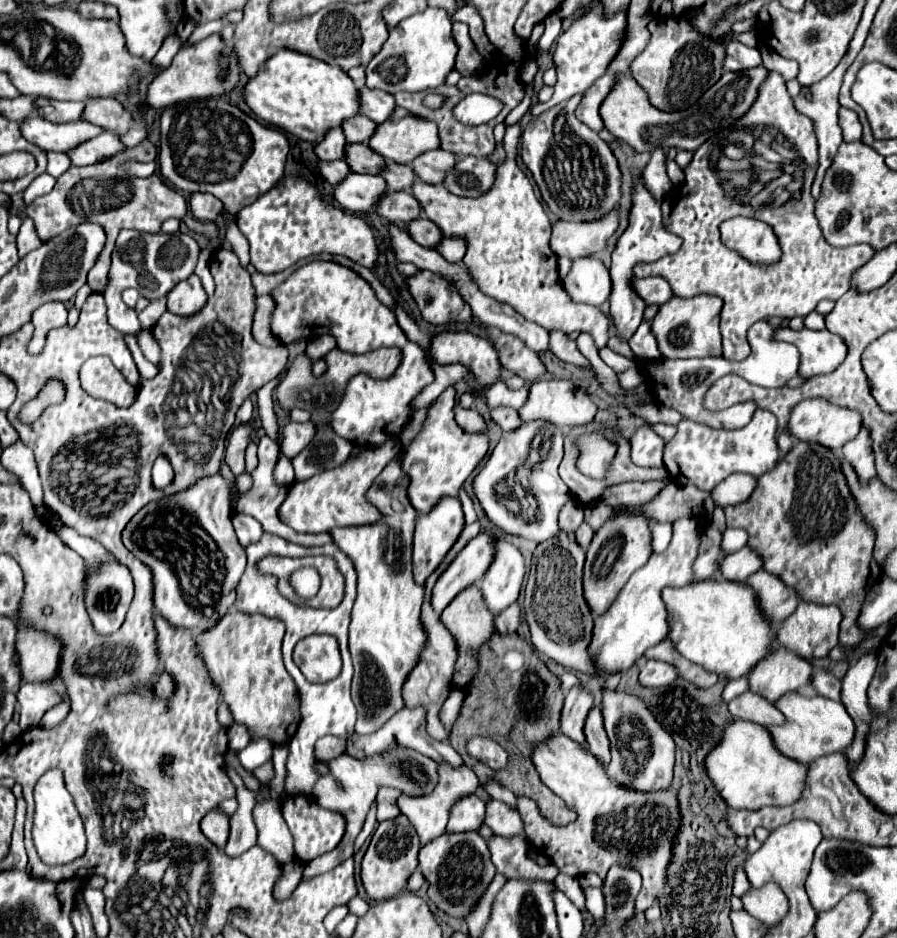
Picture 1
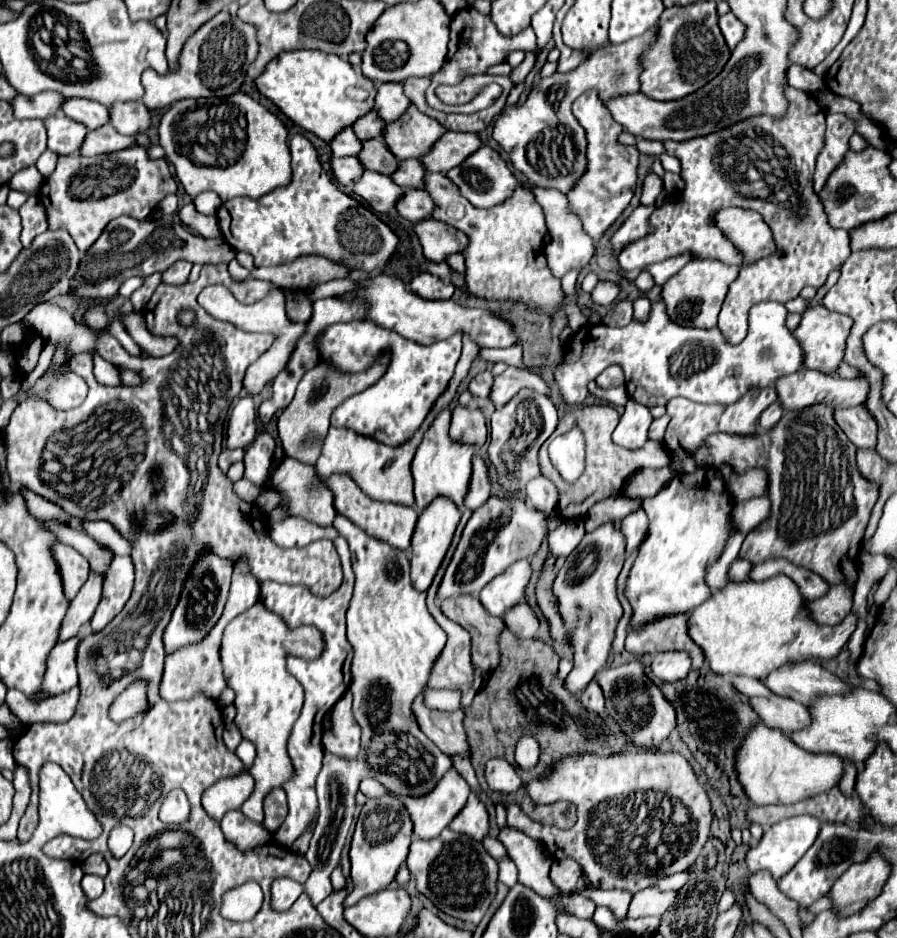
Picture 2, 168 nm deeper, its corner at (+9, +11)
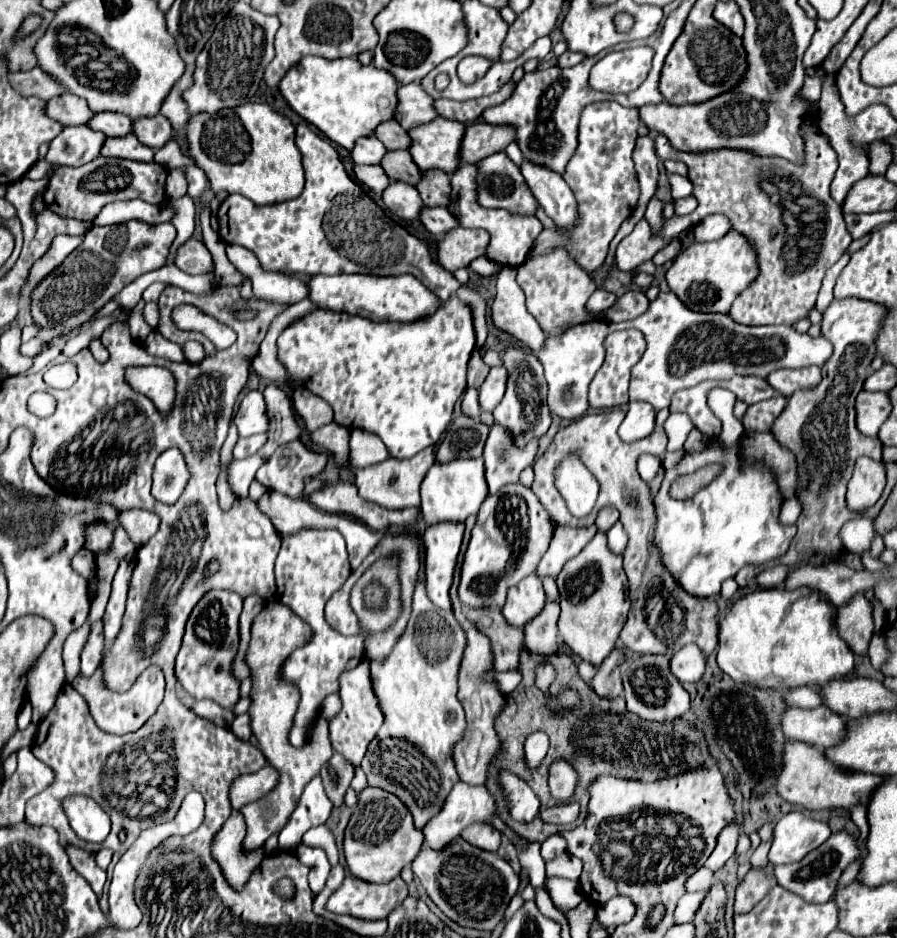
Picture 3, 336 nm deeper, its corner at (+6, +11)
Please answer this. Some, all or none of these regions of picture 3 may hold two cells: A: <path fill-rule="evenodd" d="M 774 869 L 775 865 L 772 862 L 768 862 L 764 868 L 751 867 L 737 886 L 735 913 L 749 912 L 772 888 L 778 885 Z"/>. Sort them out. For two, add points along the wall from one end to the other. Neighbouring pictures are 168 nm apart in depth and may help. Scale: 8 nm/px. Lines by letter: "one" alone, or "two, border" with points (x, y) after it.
A: one

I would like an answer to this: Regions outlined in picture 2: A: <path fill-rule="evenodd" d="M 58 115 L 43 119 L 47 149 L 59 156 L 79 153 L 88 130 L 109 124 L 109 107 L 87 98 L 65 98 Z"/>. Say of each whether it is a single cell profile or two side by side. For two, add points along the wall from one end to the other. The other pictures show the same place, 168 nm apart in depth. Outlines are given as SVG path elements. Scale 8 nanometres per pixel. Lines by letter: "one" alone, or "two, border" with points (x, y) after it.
A: two, border (61, 113), (71, 119), (80, 121), (88, 129)

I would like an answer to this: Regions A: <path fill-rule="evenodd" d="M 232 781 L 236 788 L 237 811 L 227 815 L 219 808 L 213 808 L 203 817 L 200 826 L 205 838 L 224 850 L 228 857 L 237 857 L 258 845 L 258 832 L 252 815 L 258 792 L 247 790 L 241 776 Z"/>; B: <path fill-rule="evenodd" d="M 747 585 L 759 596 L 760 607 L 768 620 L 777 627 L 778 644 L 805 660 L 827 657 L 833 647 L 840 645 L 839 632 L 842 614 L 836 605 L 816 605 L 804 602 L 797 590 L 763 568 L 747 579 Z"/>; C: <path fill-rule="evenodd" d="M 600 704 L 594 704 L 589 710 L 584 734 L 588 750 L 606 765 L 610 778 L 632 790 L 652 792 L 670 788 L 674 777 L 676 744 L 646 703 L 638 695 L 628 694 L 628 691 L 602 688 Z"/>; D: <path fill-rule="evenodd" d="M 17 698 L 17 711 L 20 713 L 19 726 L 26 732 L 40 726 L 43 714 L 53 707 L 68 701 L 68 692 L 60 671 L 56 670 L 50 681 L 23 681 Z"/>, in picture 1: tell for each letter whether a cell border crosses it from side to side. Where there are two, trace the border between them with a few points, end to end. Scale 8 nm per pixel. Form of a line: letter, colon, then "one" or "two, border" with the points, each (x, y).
A: two, border (230, 815), (229, 833), (223, 847), (224, 849)
B: two, border (802, 600), (790, 614), (777, 627)
C: two, border (600, 705), (603, 727), (609, 741), (609, 752), (611, 755), (607, 765)
D: one

